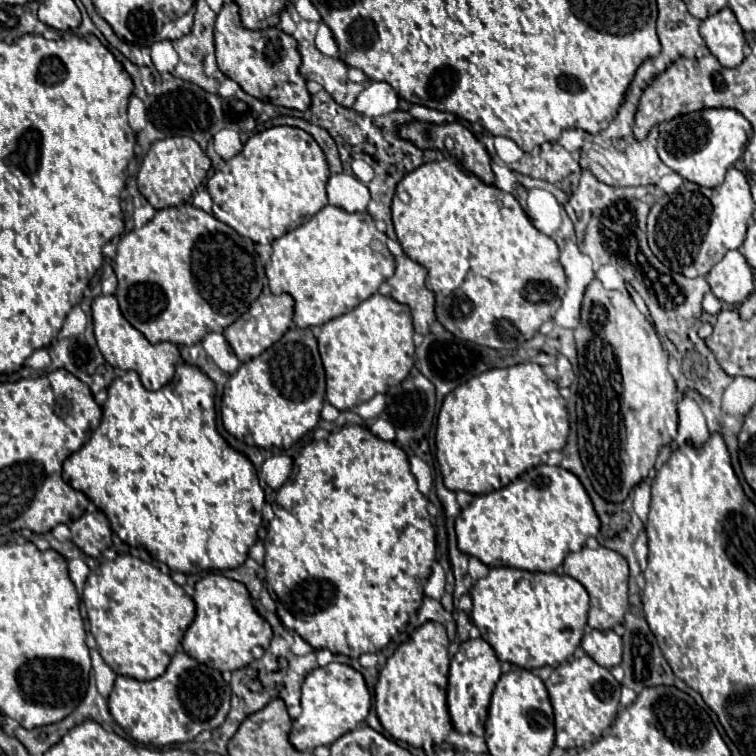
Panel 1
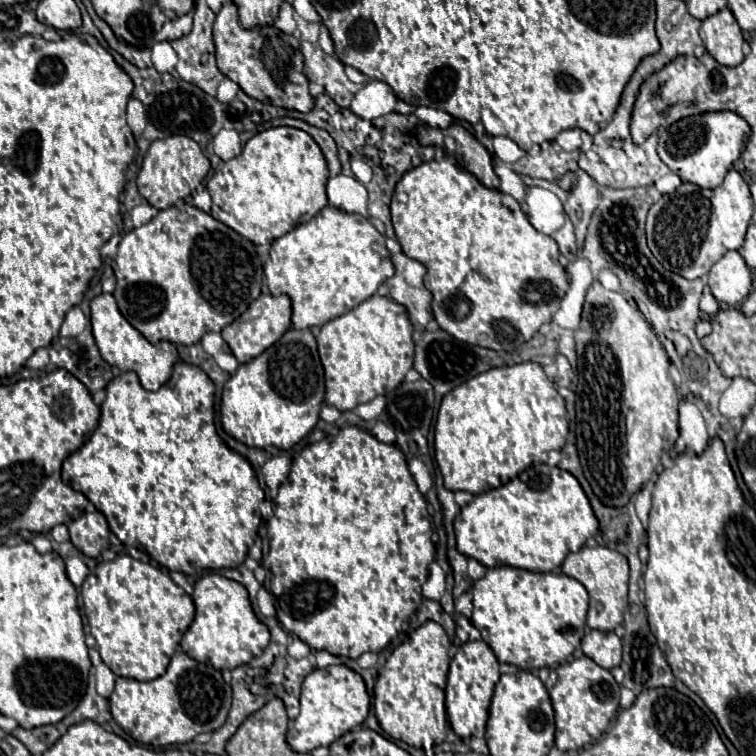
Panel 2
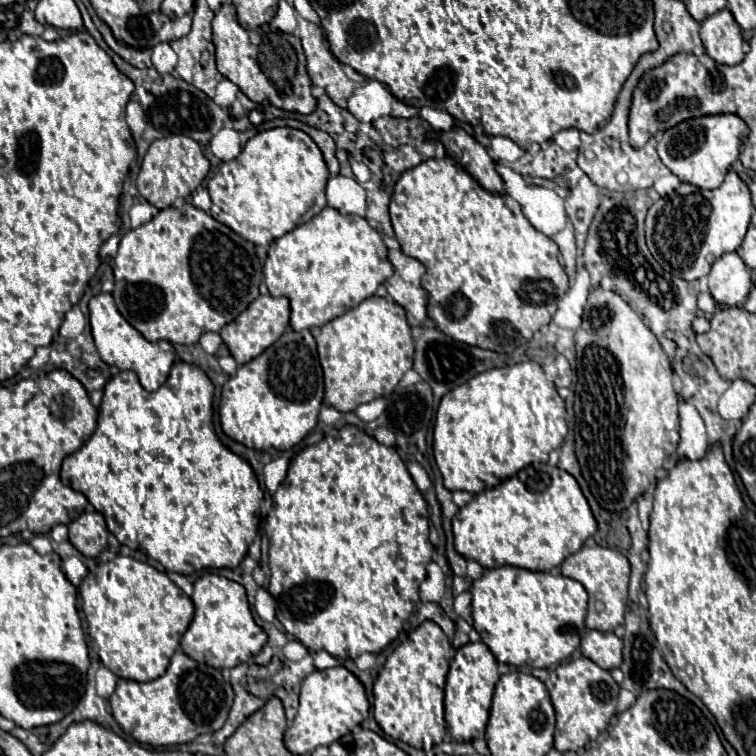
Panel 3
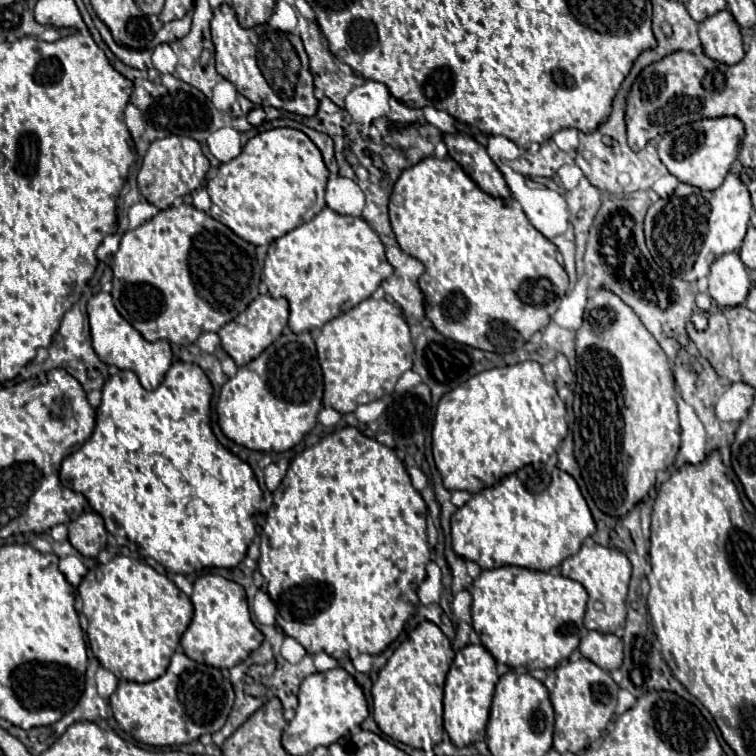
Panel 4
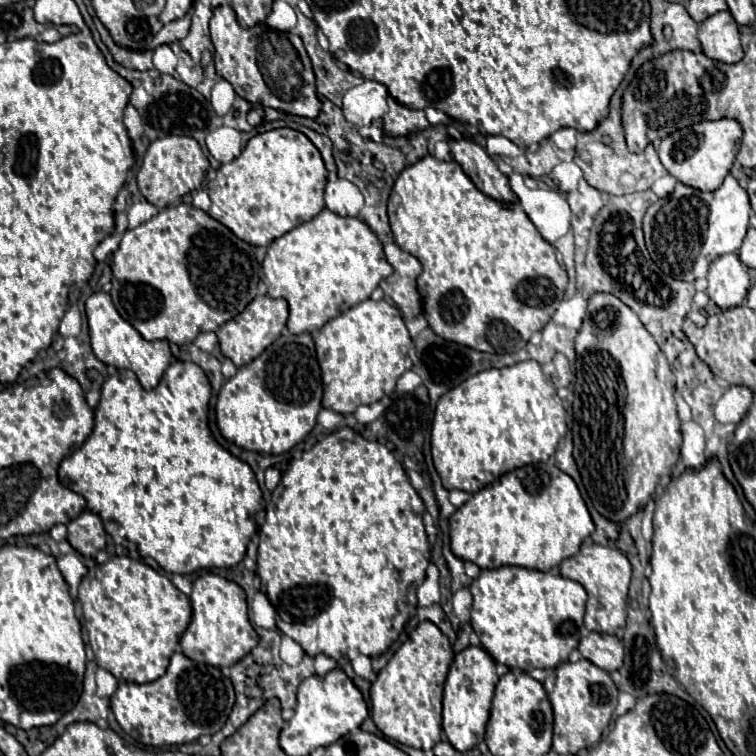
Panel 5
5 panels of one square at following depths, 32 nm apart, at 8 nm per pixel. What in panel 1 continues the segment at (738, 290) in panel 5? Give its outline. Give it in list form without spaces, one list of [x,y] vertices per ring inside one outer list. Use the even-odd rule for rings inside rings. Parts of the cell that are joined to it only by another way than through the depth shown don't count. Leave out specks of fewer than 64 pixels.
[[[730,250],[706,276],[714,296],[726,304],[742,304],[754,292],[752,268],[740,250]]]

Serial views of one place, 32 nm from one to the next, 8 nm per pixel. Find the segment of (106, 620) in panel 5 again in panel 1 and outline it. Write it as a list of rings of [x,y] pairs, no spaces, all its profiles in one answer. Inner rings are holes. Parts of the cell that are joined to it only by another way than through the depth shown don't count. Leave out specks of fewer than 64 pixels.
[[[130,554],[102,562],[98,572],[88,576],[82,598],[100,656],[116,674],[136,680],[154,680],[164,674],[184,630],[194,620],[194,600],[184,588],[160,568]]]

